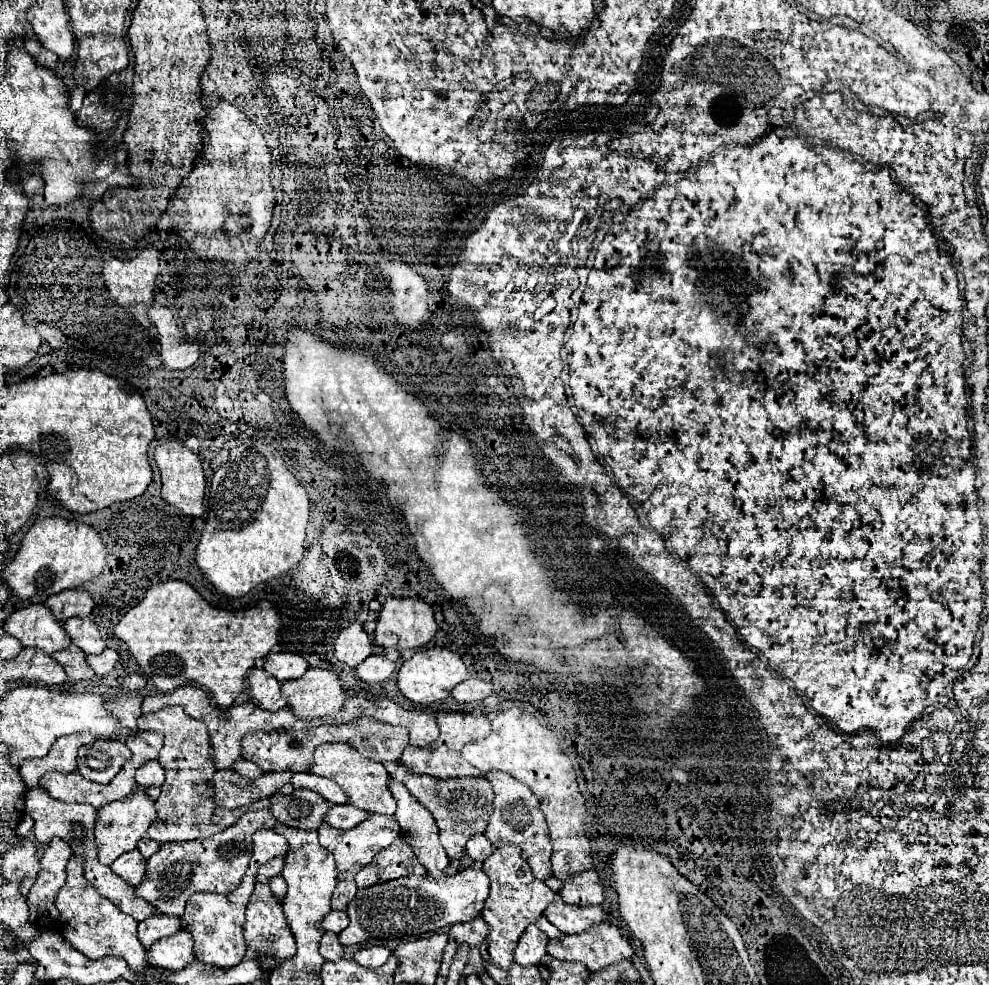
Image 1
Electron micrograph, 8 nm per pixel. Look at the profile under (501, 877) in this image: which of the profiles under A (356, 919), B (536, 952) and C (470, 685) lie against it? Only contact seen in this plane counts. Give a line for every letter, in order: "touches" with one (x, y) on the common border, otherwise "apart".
A: touches (489, 888)
B: touches (518, 939)
C: apart

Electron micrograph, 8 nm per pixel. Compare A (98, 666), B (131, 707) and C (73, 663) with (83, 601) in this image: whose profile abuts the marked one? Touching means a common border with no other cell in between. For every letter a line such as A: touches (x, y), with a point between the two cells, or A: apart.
A: apart
B: apart
C: apart

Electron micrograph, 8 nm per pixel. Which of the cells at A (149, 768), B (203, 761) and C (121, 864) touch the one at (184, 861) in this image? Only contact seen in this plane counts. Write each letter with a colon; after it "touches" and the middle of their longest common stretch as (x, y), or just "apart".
A: apart
B: touches (216, 833)
C: touches (144, 873)

